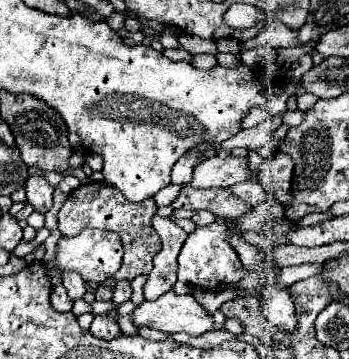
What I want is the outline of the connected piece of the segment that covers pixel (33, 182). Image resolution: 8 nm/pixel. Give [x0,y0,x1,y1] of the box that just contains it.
[25,177,53,213]

